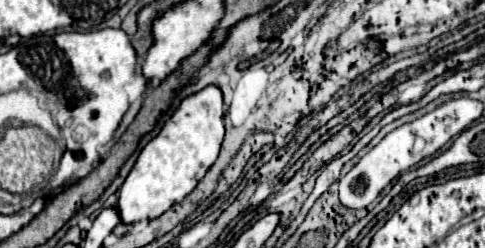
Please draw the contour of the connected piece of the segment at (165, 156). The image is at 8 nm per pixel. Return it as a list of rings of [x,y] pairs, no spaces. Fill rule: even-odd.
[[[208,86],[182,100],[176,112],[166,120],[160,134],[142,148],[134,168],[118,190],[116,208],[120,222],[134,224],[144,218],[158,218],[170,206],[184,200],[216,162],[222,138],[222,92],[216,86]]]

